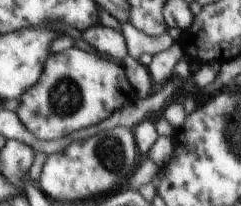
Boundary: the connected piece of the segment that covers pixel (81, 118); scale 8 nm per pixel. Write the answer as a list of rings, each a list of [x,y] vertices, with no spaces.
[[[69,46],[62,52],[51,52],[37,84],[22,94],[16,113],[37,139],[53,142],[67,138],[67,134],[91,130],[91,126],[109,118],[123,106],[135,104],[135,100],[135,90],[131,88],[121,65],[117,66],[97,54]]]

